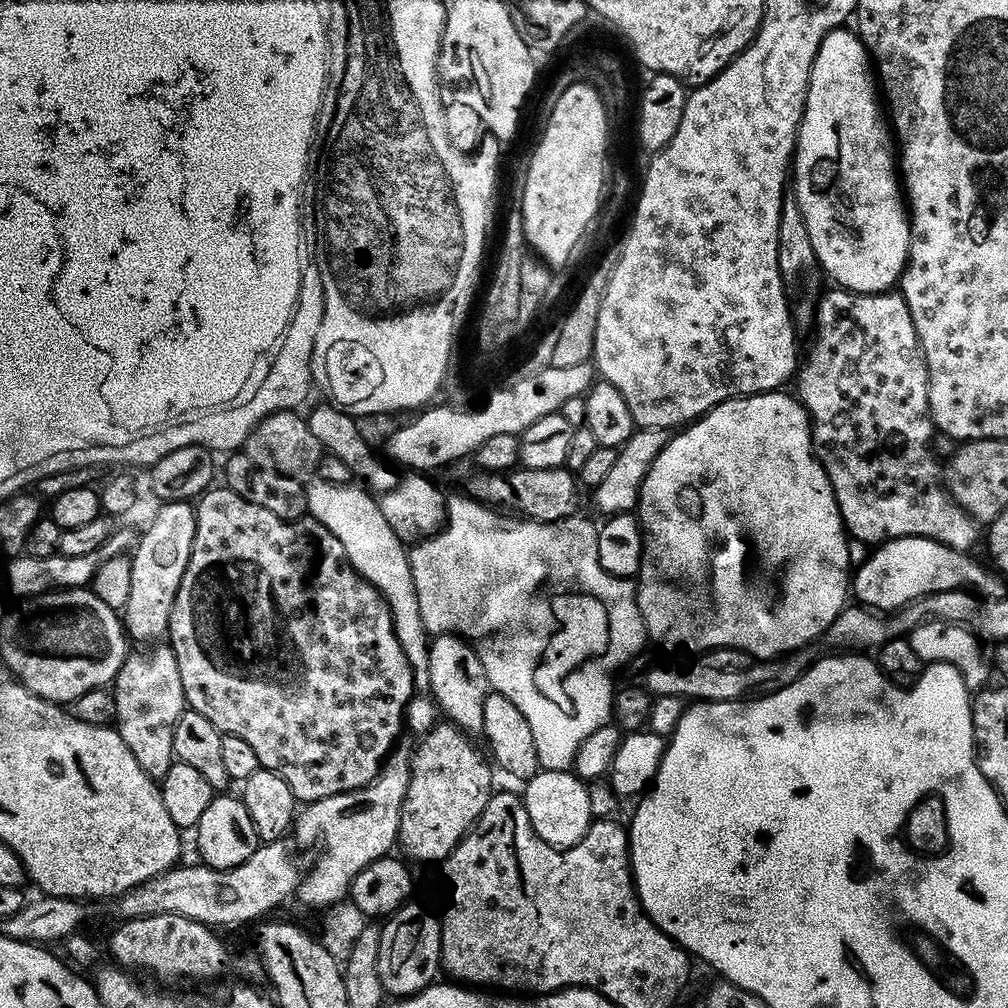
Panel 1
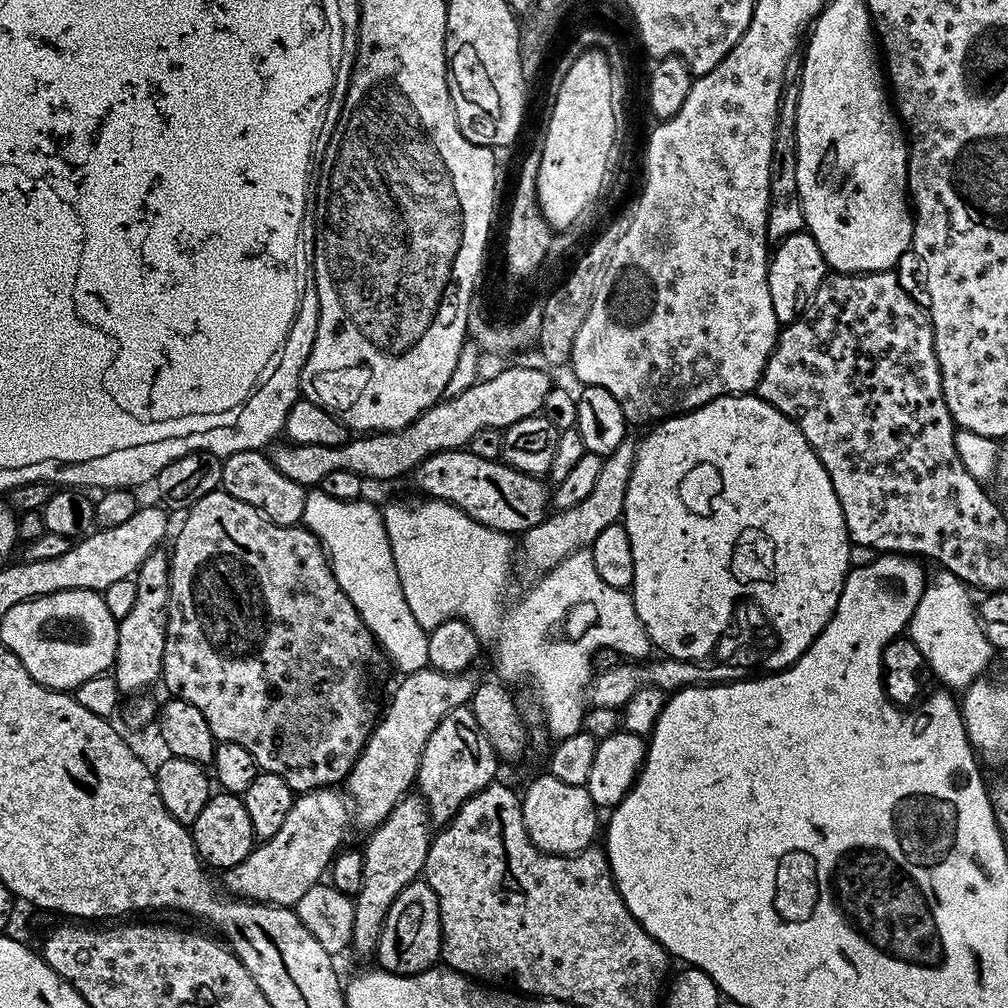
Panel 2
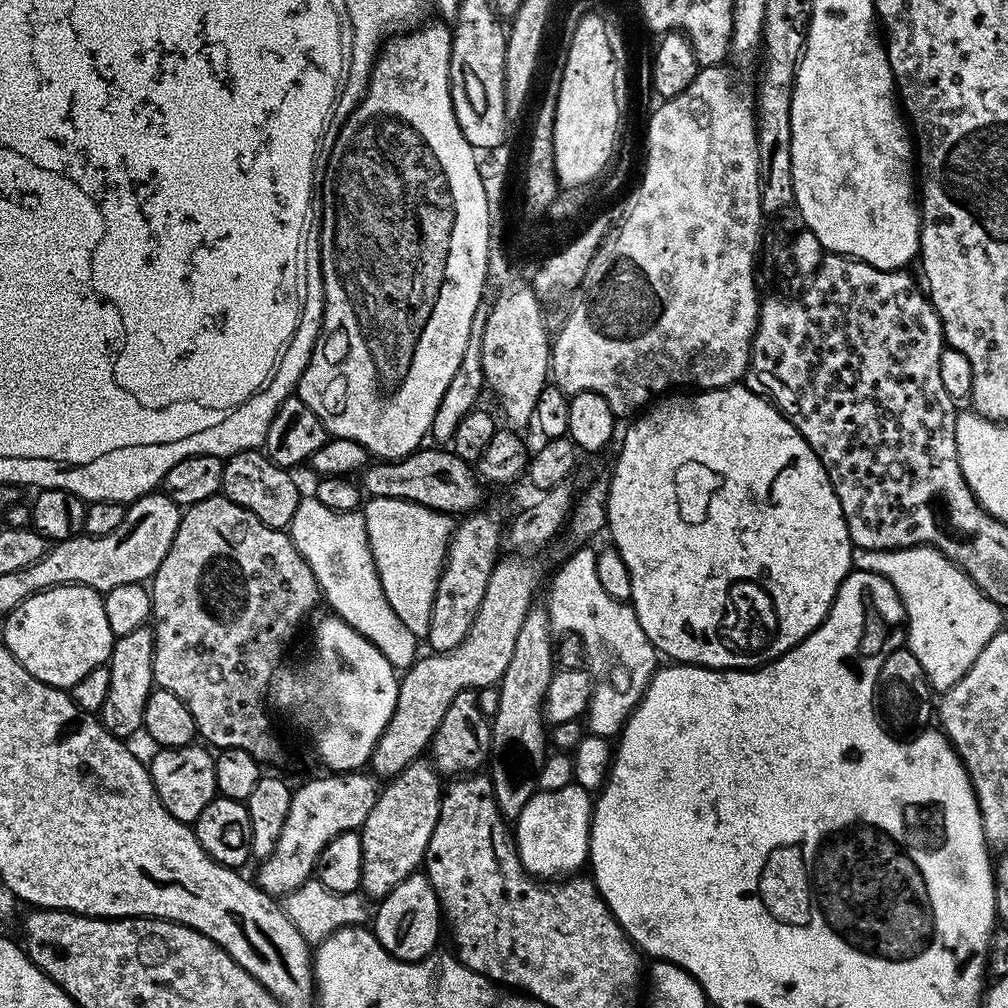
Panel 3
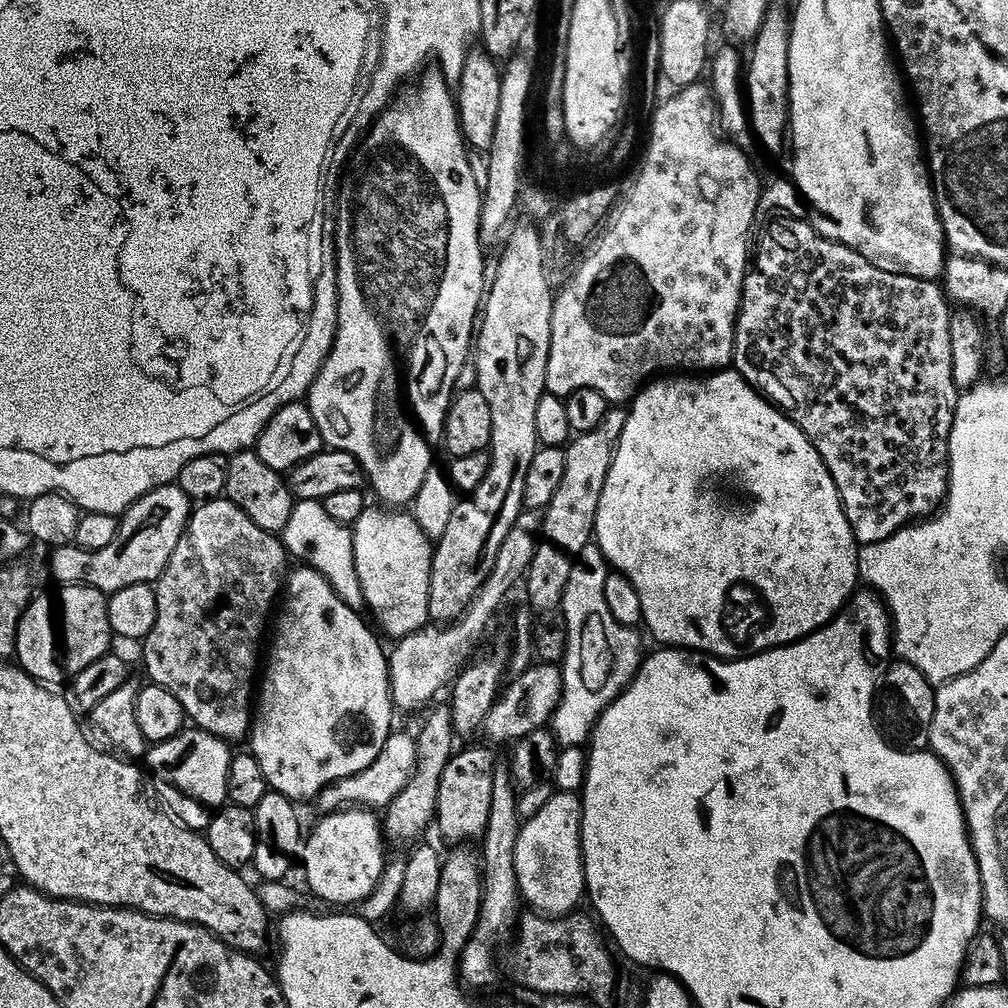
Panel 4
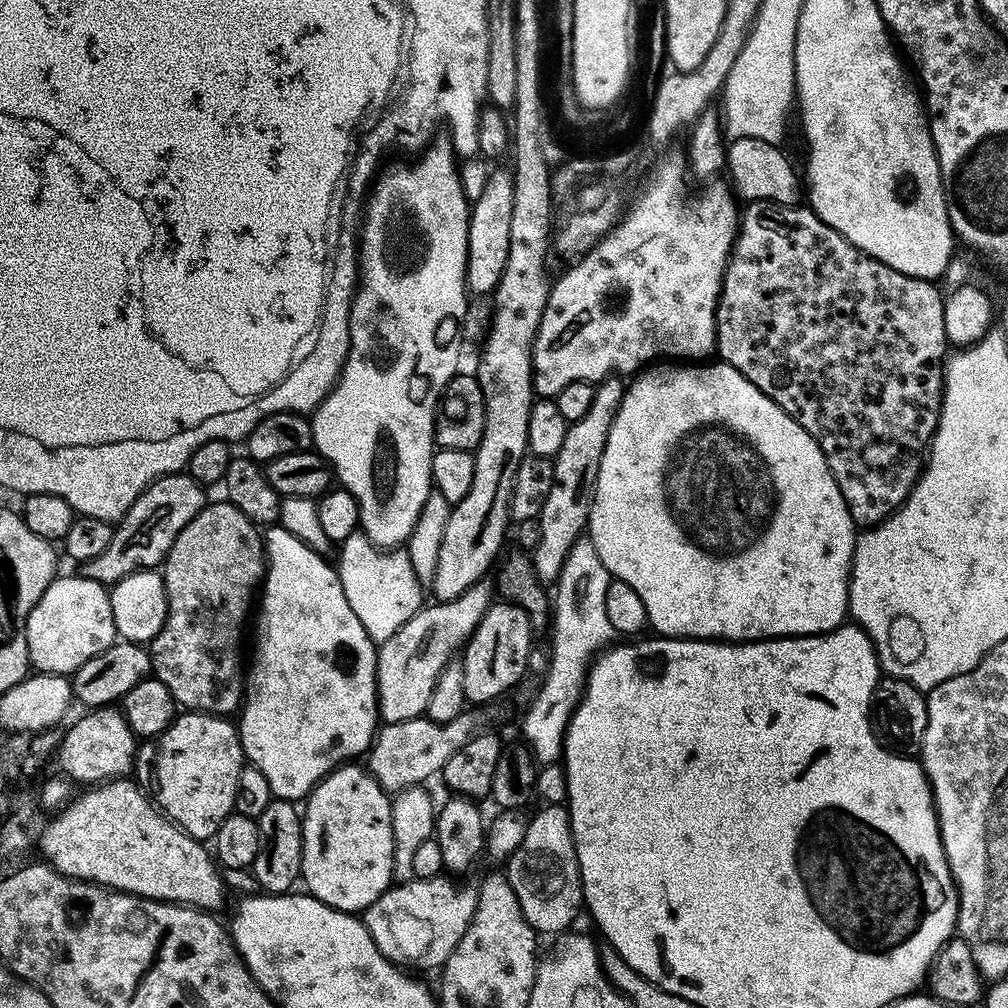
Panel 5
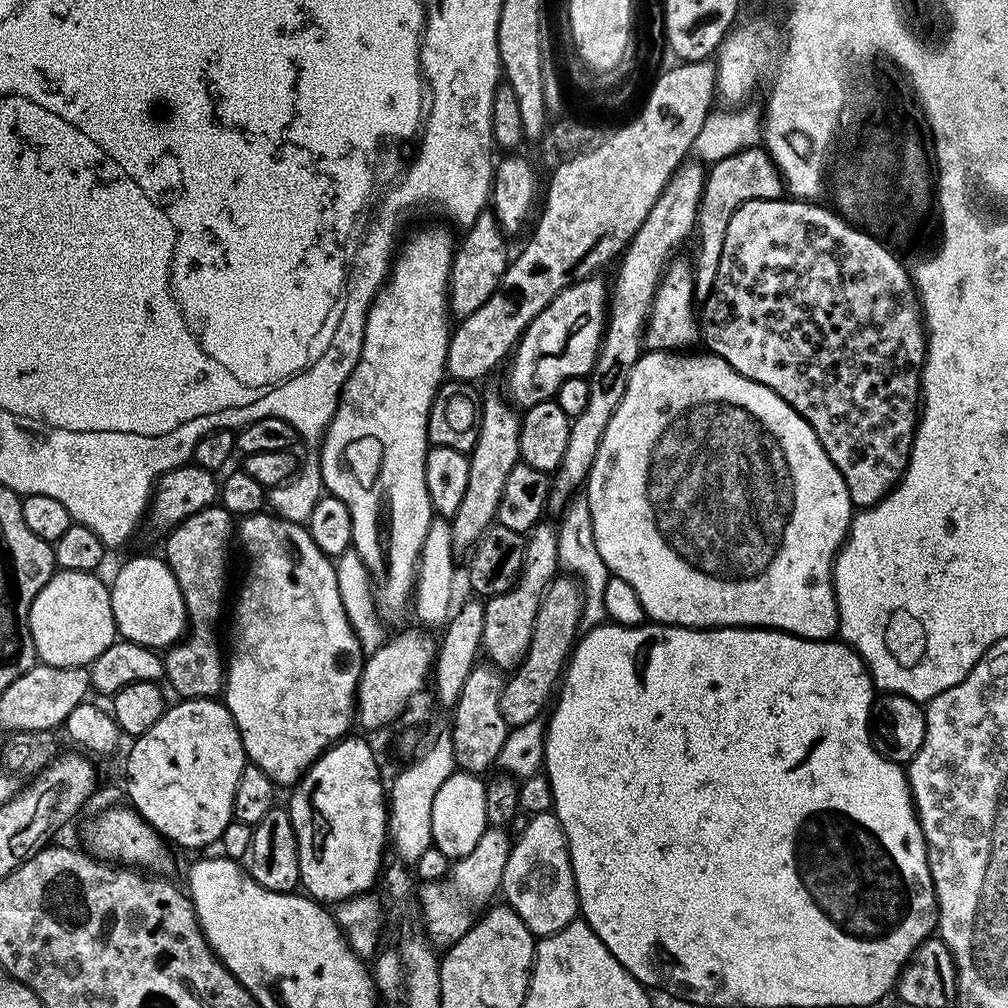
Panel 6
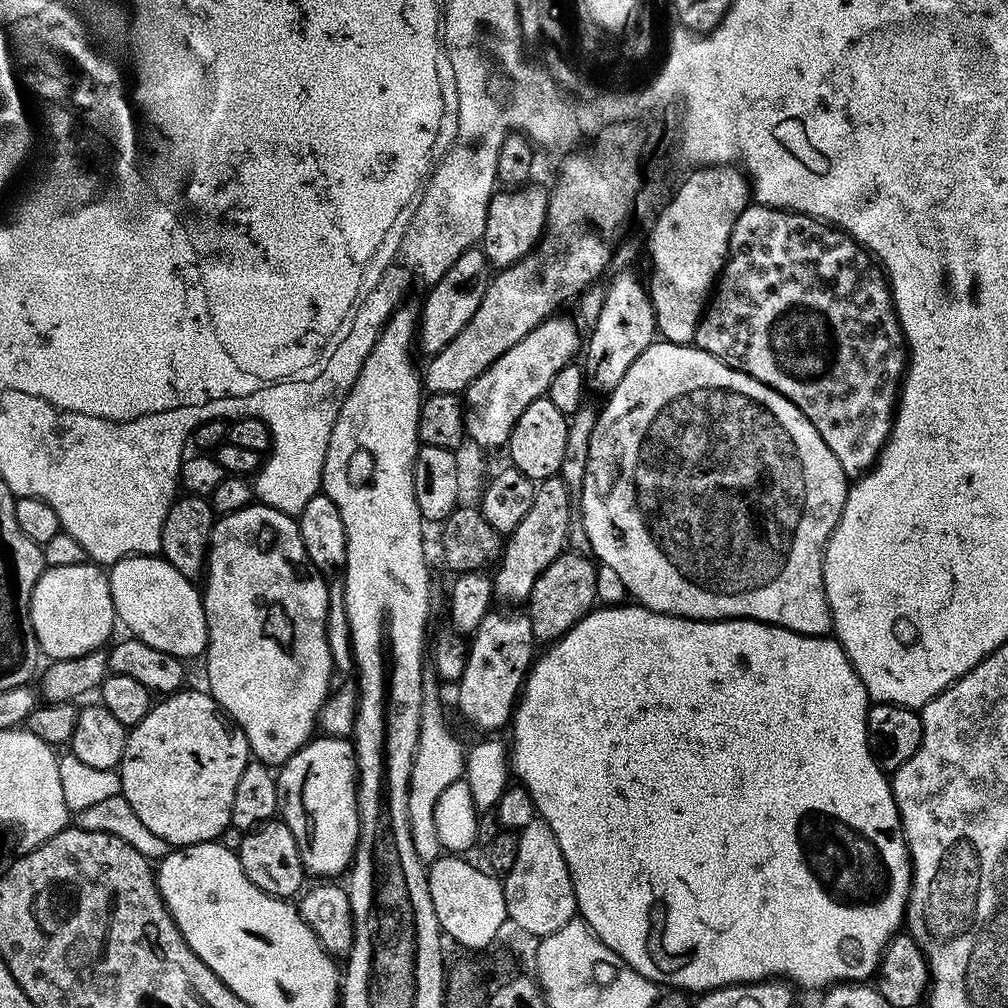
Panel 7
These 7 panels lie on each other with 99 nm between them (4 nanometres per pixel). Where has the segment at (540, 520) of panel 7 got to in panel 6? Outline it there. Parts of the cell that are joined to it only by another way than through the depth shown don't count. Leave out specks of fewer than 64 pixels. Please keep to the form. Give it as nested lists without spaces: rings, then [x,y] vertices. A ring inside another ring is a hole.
[[[541,522],[527,533],[525,539],[524,565],[512,588],[500,590],[483,601],[486,619],[482,626],[482,652],[491,663],[501,670],[515,670],[524,660],[534,634],[534,620],[538,615],[540,600],[544,592],[558,576],[557,525]]]

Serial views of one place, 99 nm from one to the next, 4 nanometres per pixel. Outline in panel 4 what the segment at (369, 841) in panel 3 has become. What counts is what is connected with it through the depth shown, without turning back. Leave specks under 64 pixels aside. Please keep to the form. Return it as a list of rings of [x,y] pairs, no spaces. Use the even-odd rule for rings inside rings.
[[[433,703],[427,709],[428,717],[420,728],[420,733],[415,733],[416,765],[402,790],[393,798],[387,808],[382,812],[382,831],[387,843],[408,844],[419,841],[424,832],[424,827],[433,823],[436,815],[436,799],[438,798],[438,778],[442,778],[442,769],[454,751],[454,733],[452,731],[452,710],[447,703]]]

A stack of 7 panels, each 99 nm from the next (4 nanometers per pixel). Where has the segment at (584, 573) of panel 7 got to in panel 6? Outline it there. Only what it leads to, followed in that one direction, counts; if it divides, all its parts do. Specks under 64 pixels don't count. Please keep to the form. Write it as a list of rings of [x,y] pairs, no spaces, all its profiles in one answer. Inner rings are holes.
[[[566,574],[559,575],[542,595],[538,615],[534,620],[534,634],[524,660],[505,681],[499,696],[502,718],[513,729],[539,719],[547,709],[563,671],[567,665],[582,626],[584,610],[583,589]],[[578,628],[580,629],[578,630]]]

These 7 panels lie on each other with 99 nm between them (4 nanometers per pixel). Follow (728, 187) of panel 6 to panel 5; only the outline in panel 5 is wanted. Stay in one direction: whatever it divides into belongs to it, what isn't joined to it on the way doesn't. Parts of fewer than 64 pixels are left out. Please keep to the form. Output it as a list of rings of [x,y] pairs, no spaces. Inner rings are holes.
[[[738,138],[726,148],[726,176],[735,195],[744,202],[767,200],[774,204],[796,206],[802,200],[802,180],[796,177],[783,147],[762,142],[762,138]]]

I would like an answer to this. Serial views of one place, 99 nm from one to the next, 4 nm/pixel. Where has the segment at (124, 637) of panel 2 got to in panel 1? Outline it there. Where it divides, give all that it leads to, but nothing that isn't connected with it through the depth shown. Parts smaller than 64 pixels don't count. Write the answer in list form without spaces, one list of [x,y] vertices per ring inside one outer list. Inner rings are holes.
[[[169,500],[159,505],[156,517],[148,524],[144,533],[139,533],[130,552],[132,569],[130,570],[130,596],[122,609],[122,623],[129,641],[148,640],[156,642],[167,633],[170,614],[174,610],[174,598],[178,594],[178,586],[182,582],[182,574],[186,574],[186,566],[190,562],[190,550],[194,550],[194,534],[196,533],[196,509],[186,500]]]

